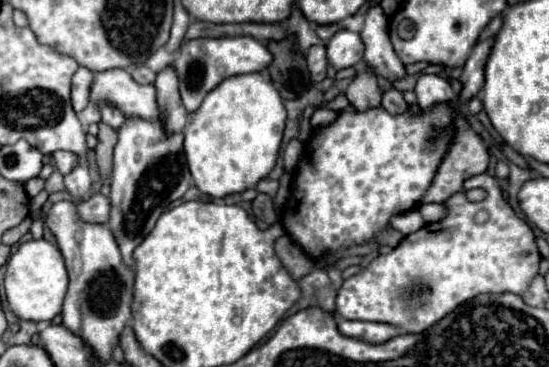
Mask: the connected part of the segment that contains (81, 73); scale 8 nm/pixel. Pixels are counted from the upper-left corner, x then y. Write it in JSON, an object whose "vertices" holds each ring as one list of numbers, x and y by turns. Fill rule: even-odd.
{"vertices":[[79,67,77,73,73,75,73,85,71,85,71,103,75,113,83,111,89,103,89,87,93,81,93,71]]}

